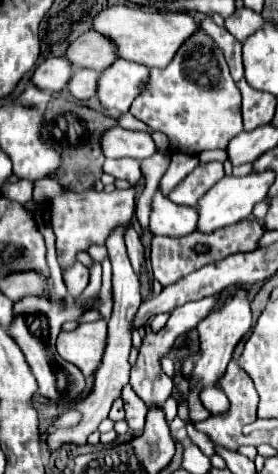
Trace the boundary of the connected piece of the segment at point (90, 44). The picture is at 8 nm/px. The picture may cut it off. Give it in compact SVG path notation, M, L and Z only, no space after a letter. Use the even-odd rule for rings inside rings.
M91 30L83 36L79 36L75 42L71 42L71 46L67 48L67 56L69 60L73 60L73 66L81 66L81 68L93 68L103 72L105 68L109 68L119 56L117 56L117 46L113 44L113 40L109 40L107 36Z

